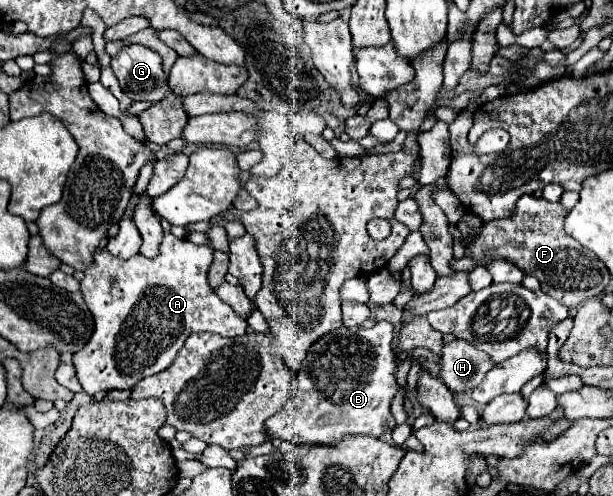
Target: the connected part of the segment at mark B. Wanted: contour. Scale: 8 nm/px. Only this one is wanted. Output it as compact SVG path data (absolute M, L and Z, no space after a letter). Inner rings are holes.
M384 321L384 329L382 327L372 327L372 329L346 329L346 327L340 327L340 329L336 329L336 331L332 331L332 333L328 333L328 335L324 335L322 339L318 339L312 347L310 347L310 351L308 351L308 355L306 355L306 359L304 359L304 363L302 363L302 369L300 369L300 373L296 375L296 393L294 393L294 397L276 413L276 415L272 415L270 419L268 419L268 423L266 423L266 427L268 427L268 435L274 439L274 437L278 437L278 439L284 439L284 441L288 441L288 443L292 443L292 445L336 445L336 443L340 443L346 435L368 435L368 437L380 437L382 433L386 433L386 431L392 431L394 427L396 427L396 421L394 421L394 417L392 417L392 413L390 413L390 401L392 401L392 397L396 395L396 391L398 391L398 385L396 385L396 379L394 379L394 371L396 371L396 357L394 357L394 351L392 351L392 323L388 323L388 321Z

